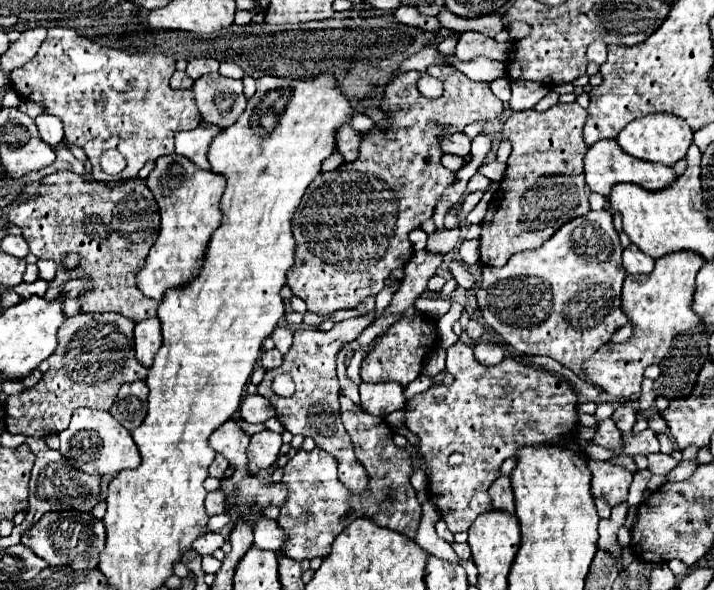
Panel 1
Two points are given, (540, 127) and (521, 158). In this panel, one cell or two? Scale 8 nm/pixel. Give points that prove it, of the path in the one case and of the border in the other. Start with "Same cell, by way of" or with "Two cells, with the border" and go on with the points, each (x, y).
Same cell, by way of (515, 156)

